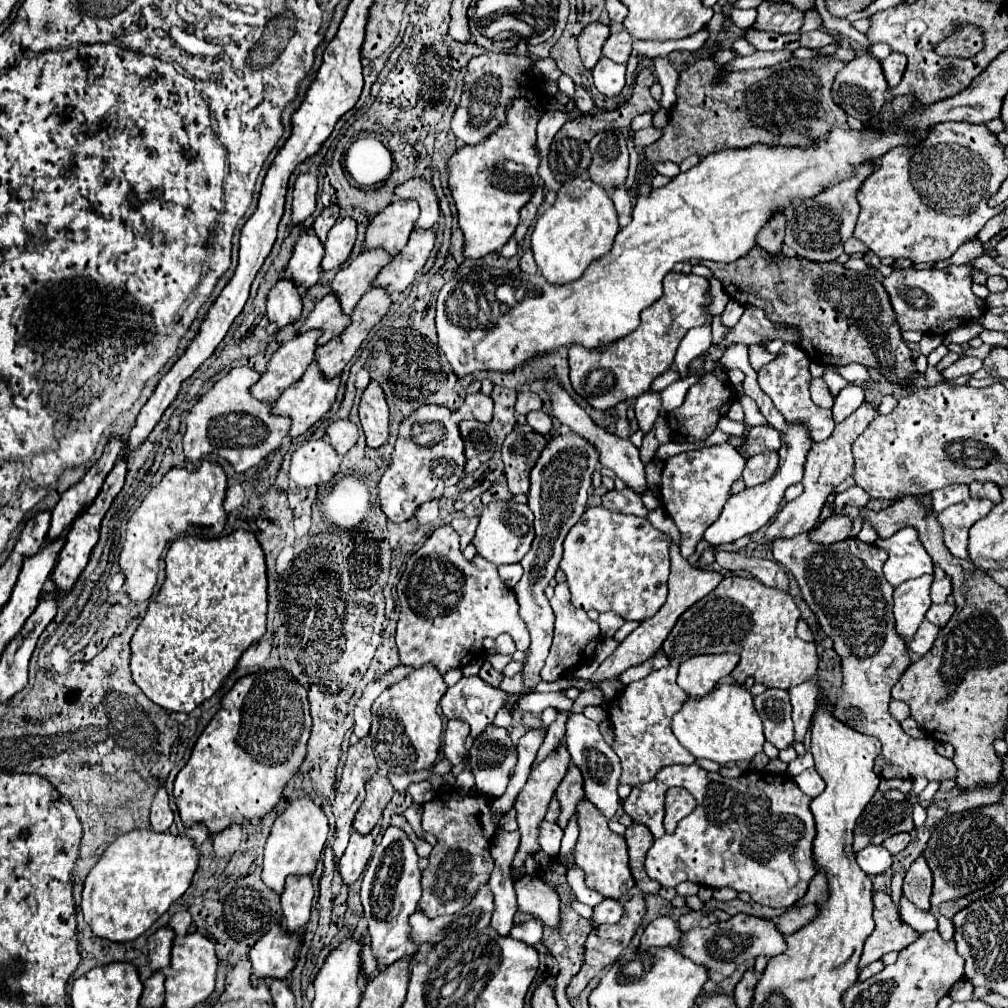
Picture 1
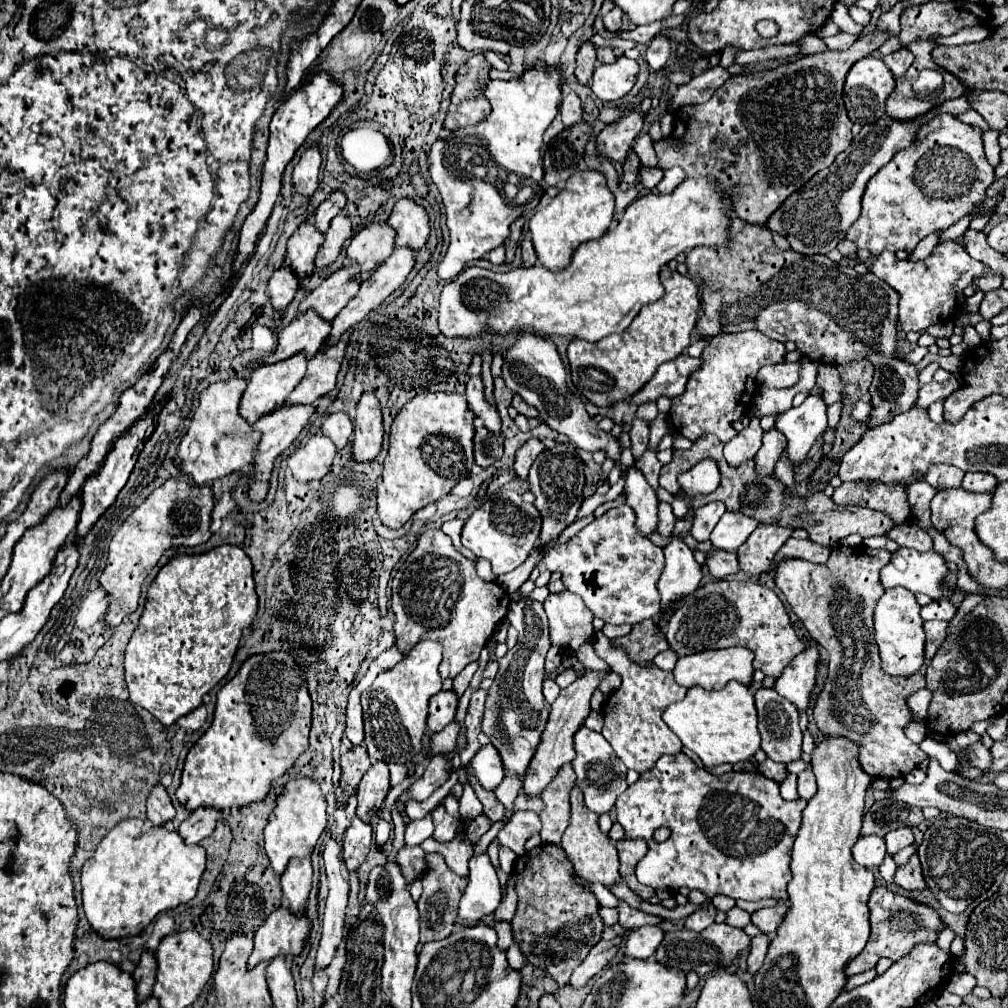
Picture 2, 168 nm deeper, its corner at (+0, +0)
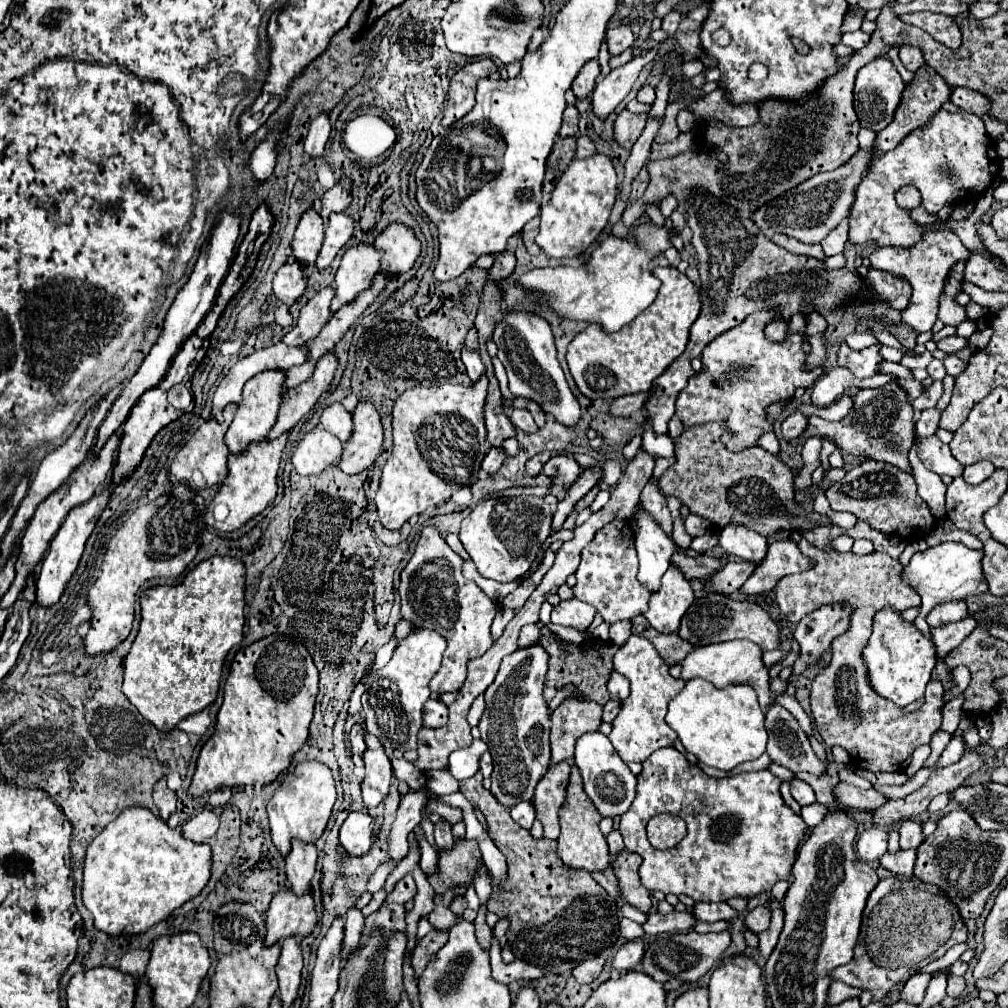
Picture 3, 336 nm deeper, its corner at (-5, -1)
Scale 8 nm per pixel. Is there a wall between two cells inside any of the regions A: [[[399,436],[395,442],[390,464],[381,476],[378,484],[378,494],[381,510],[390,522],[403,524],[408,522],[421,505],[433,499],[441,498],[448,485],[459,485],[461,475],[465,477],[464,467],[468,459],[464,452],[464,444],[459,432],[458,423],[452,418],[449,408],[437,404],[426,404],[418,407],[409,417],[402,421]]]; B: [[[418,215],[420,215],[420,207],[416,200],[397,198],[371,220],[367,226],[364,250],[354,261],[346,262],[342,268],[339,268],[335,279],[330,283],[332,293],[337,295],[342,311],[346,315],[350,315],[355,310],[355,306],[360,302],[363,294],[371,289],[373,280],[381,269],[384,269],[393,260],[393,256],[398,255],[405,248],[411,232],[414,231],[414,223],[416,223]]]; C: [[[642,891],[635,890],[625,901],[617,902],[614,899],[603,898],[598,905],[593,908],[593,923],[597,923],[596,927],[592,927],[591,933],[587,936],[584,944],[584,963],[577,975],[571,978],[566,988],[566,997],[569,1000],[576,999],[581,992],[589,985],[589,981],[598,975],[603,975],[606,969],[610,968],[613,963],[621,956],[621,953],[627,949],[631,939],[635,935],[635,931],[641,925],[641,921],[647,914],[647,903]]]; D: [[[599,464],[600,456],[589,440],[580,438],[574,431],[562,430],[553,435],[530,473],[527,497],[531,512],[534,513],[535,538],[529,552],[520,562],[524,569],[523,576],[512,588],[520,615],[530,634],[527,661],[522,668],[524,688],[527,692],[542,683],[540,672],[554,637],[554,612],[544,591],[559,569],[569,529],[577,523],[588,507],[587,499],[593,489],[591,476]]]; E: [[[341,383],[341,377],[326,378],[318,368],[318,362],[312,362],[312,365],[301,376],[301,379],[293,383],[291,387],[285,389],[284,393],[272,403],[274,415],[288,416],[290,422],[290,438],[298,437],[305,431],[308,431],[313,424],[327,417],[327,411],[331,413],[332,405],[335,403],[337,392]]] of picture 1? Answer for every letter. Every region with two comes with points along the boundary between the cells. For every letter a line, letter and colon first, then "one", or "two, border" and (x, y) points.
A: one
B: two, border (364, 249), (382, 246), (392, 256)
C: two, border (623, 902), (623, 913), (617, 922), (599, 924)
D: one
E: one

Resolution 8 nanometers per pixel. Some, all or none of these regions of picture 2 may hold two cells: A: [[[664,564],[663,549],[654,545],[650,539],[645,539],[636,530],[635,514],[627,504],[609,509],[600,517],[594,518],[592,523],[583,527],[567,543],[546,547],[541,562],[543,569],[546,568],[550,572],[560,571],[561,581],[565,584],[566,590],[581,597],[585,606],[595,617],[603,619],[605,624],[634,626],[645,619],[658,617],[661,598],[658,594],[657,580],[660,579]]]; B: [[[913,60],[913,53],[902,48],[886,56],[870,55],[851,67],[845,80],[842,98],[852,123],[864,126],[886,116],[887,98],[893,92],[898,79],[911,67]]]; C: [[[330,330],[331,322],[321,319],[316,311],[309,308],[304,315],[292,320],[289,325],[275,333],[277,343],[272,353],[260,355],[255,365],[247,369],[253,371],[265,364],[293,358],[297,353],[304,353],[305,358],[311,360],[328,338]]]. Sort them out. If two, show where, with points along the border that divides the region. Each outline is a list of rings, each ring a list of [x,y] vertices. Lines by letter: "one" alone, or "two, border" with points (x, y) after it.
A: one
B: two, border (882, 56), (884, 64), (897, 79)
C: one

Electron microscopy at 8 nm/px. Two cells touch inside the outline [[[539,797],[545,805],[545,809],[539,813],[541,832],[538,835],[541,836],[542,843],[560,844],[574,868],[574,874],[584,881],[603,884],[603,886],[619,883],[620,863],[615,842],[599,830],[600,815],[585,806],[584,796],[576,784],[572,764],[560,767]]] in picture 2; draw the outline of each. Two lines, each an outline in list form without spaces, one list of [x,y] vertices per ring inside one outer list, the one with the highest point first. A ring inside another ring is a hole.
[[[572,764],[560,767],[548,786],[539,794],[545,809],[539,813],[543,844],[560,844],[570,819],[570,791],[576,785]]]
[[[577,784],[574,785],[570,791],[569,825],[566,826],[562,835],[560,847],[565,851],[567,859],[571,862],[574,874],[579,878],[592,884],[614,885],[621,880],[619,875],[620,863],[615,842],[599,830],[599,817],[600,815],[585,806],[581,789]]]

